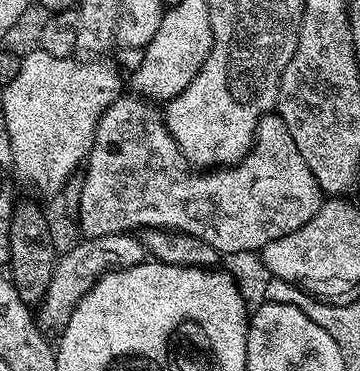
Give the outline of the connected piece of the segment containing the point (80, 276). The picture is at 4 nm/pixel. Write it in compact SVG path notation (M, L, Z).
M110 233L84 238L80 242L58 256L49 288L37 307L36 321L44 336L55 337L62 333L77 302L94 287L98 278L117 269L126 269L128 265L140 265L145 259L145 246L135 235L126 237L121 233Z

